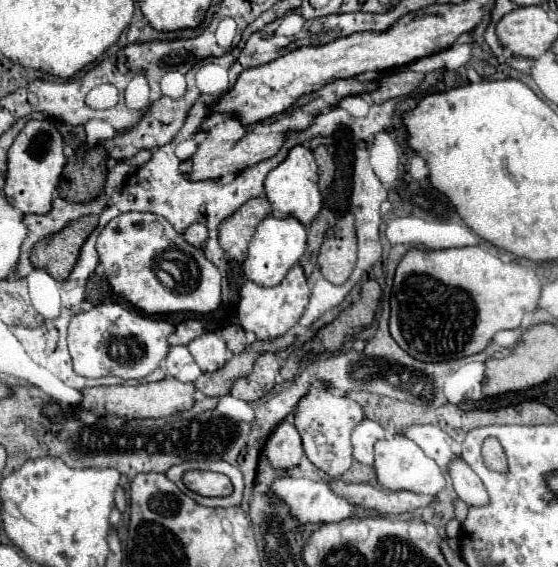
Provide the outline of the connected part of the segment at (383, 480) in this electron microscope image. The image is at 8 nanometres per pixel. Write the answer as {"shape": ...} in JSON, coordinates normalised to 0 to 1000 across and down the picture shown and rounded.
{"shape":[[[720,765],[703,769],[699,776],[677,776],[670,787],[670,832],[674,832],[674,847],[685,861],[692,864],[735,864],[746,871],[785,871],[799,847],[796,836],[789,829],[789,822],[767,808],[738,776],[731,776]]]}

